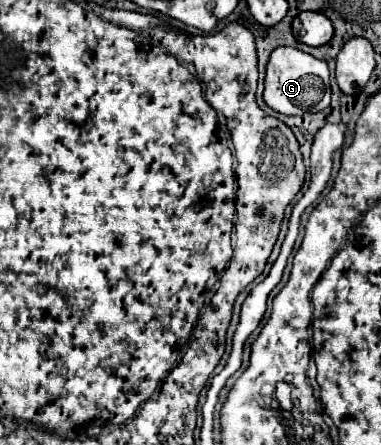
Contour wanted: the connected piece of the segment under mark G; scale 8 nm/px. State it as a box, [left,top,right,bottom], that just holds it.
[263,48,331,114]

